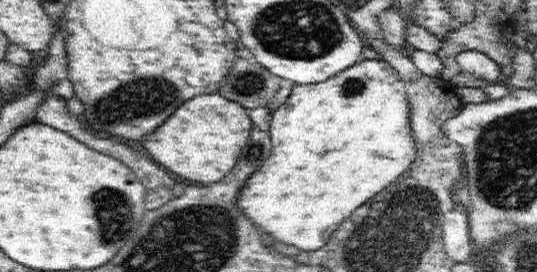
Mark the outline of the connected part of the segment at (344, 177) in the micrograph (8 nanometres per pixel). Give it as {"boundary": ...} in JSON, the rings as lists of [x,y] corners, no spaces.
{"boundary":[[[382,58],[364,59],[356,64],[342,70],[341,73],[327,78],[324,82],[315,82],[310,84],[294,84],[290,91],[285,105],[274,110],[271,114],[268,131],[271,136],[272,154],[270,158],[262,164],[258,172],[250,176],[250,180],[244,186],[244,192],[240,196],[240,206],[246,212],[246,216],[256,222],[260,228],[270,232],[276,240],[284,244],[294,244],[299,250],[316,251],[323,248],[336,228],[366,200],[370,200],[374,194],[384,190],[388,184],[392,184],[396,178],[404,174],[415,159],[415,142],[413,139],[410,119],[409,119],[409,98],[405,91],[405,82],[390,63]]]}

